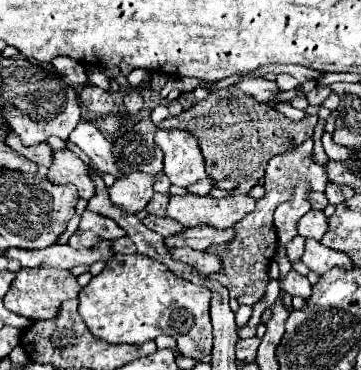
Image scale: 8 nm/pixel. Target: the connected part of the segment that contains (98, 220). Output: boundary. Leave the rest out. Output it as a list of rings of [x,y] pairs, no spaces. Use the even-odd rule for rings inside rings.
[[[85,210],[81,216],[79,228],[69,238],[69,246],[71,248],[91,248],[91,246],[97,246],[99,242],[115,240],[121,236],[125,236],[125,230],[117,226],[111,218]]]

